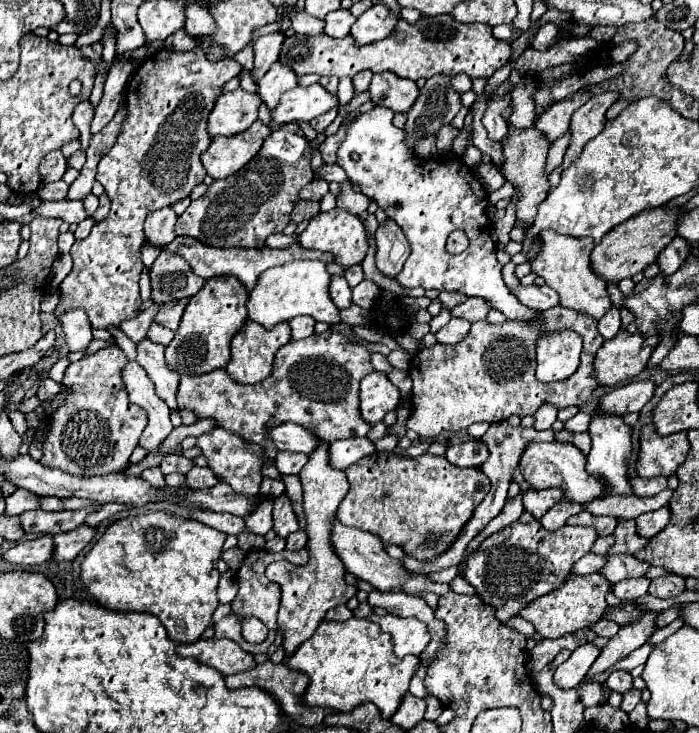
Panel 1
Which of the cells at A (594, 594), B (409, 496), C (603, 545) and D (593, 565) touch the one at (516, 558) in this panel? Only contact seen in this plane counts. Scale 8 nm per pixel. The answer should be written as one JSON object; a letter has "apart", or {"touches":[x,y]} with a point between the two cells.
{"A":{"touches":[544,594]},"B":"apart","C":{"touches":[592,544]},"D":{"touches":[577,561]}}

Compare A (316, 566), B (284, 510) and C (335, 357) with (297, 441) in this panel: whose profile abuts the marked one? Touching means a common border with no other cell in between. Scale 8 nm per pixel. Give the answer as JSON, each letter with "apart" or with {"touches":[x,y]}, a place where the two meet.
{"A":{"touches":[314,450]},"B":"apart","C":{"touches":[294,423]}}

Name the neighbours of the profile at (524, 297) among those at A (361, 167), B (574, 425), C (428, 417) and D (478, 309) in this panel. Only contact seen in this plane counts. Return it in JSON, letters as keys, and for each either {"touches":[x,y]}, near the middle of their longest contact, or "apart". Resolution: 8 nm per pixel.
{"A":{"touches":[525,305]},"B":"apart","C":{"touches":[550,308]},"D":"apart"}

